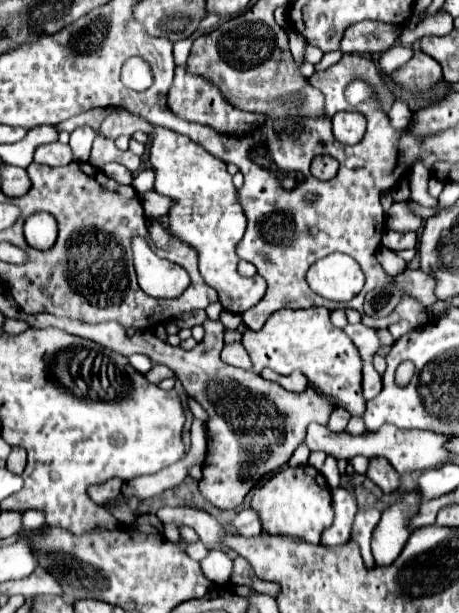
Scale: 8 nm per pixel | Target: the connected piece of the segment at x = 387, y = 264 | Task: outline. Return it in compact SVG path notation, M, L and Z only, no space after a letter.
M379 249L377 251L377 259L379 259L379 263L383 265L383 269L389 275L399 275L401 271L407 269L407 261L403 261L401 257L397 257L391 249Z

